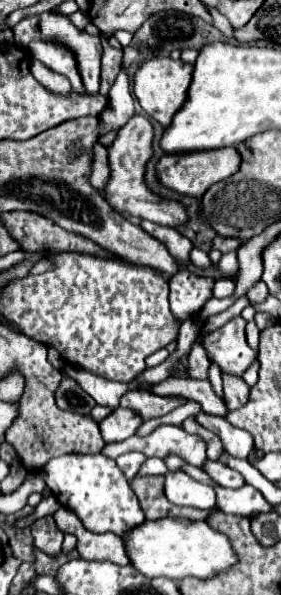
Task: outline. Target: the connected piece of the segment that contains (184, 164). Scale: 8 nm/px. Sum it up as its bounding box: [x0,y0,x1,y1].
[155,147,239,199]

